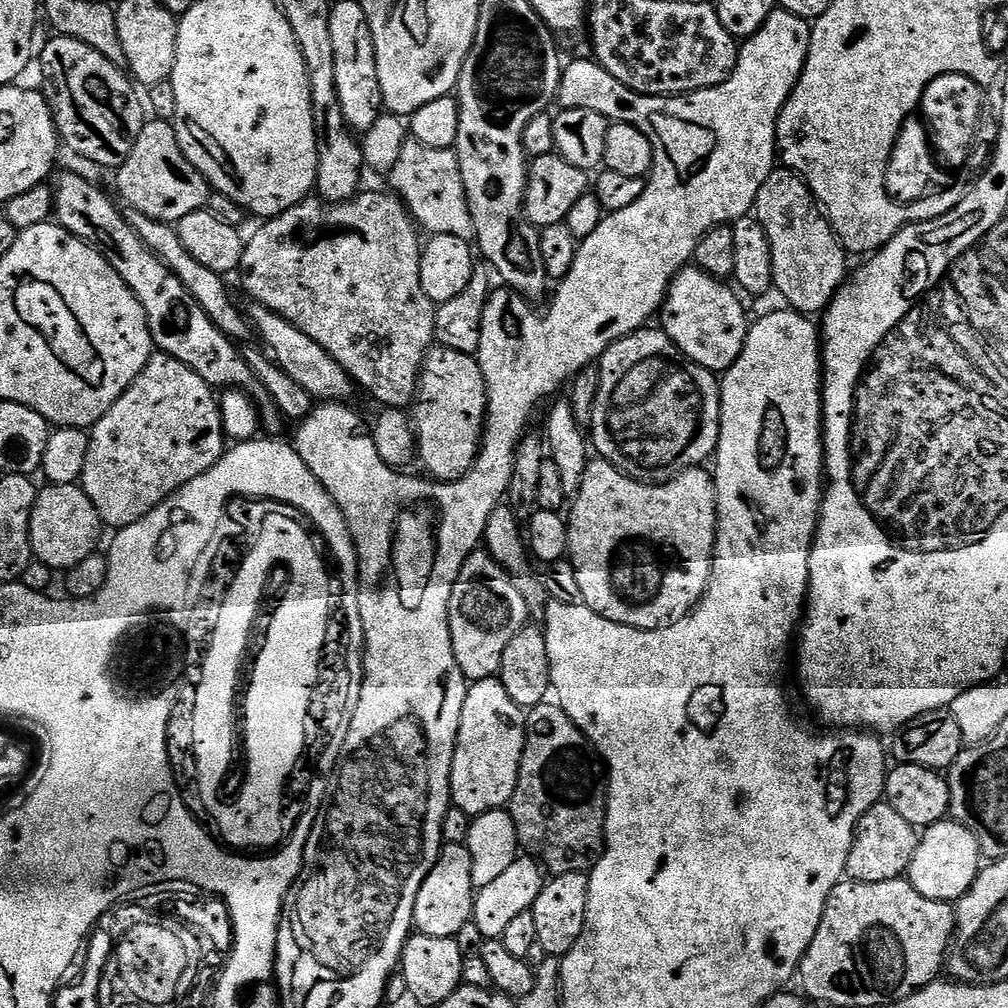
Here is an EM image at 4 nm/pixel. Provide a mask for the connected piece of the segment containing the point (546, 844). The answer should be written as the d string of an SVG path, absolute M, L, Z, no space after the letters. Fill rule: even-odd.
M545 702L531 709L526 716L526 727L528 741L524 743L518 786L510 805L520 847L552 876L591 873L604 851L604 813L608 806L605 765L598 759L591 742L568 717L566 710L560 708L559 703Z

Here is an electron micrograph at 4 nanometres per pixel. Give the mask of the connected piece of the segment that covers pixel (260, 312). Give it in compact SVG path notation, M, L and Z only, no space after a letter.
M255 302L249 303L249 305L250 305L249 308L246 308L246 315L249 321L251 321L251 323L254 325L255 331L256 331L256 328L258 331L260 331L261 338L265 340L265 342L263 341L263 343L266 345L267 351L269 353L274 354L274 359L276 363L280 364L282 368L286 370L286 374L290 374L290 378L294 378L294 382L302 386L304 390L306 390L315 399L318 399L318 400L325 400L328 402L344 402L352 398L350 396L353 390L356 390L352 378L348 375L347 372L345 372L342 366L338 366L338 362L334 362L334 358L332 357L332 355L329 354L329 352L327 352L326 350L322 350L322 346L318 346L314 342L314 338L310 338L310 334L302 334L302 330L298 330L298 326L294 326L288 320L282 319L281 316L277 314L277 312L275 312L274 310L270 310L266 306L262 306L261 304L257 304Z

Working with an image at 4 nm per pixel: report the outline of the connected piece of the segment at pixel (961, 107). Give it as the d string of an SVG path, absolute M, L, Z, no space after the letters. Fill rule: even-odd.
M945 72L923 92L920 112L930 131L930 140L939 159L958 168L970 156L982 114L981 83L960 75ZM923 113L923 114L922 114Z

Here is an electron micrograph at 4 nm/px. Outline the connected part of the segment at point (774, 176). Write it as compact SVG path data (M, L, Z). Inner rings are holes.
M773 168L758 190L754 215L770 238L772 283L788 299L787 307L805 314L820 314L849 275L849 253L836 237L832 223L804 178L790 168Z

